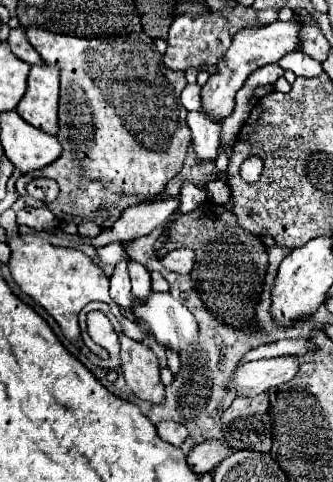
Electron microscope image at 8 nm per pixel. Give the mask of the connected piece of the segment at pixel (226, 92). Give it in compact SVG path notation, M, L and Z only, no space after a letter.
M277 20L277 22L271 22L269 26L253 26L251 24L247 28L241 28L233 36L229 50L221 56L221 60L217 64L217 72L211 74L209 82L203 86L203 112L207 112L215 120L227 118L235 106L237 90L243 86L243 82L247 80L247 76L253 70L257 70L265 64L273 64L287 52L297 50L297 46L299 46L297 32L299 32L299 26L293 20L289 20L289 22Z

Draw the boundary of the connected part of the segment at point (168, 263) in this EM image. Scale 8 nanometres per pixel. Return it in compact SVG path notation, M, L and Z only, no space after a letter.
M177 248L171 250L165 258L161 258L163 268L167 268L169 272L177 272L177 274L189 274L195 262L195 254L189 248Z

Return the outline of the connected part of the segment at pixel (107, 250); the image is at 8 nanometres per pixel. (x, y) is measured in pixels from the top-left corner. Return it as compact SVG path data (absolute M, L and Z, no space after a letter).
M111 242L111 244L103 246L103 248L97 248L97 258L103 264L115 266L117 262L121 262L121 258L125 258L125 250L123 250L121 242Z

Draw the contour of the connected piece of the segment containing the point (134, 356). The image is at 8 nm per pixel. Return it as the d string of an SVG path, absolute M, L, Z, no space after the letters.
M91 302L91 304L87 304L83 310L81 310L81 314L79 314L79 326L81 326L81 338L83 338L83 342L85 342L85 346L93 352L93 354L97 354L99 358L109 358L109 352L105 350L105 348L101 348L101 346L97 346L89 336L87 336L87 330L85 330L86 325L86 317L87 312L91 312L91 310L101 310L109 320L113 326L115 326L115 332L119 334L119 344L121 344L121 370L123 370L123 376L125 376L125 382L127 382L127 386L131 388L131 392L137 396L137 398L141 398L141 400L149 400L149 402L161 402L163 400L163 384L161 384L161 380L159 380L159 360L157 360L157 356L143 344L143 342L137 342L137 340L131 340L131 338L127 338L125 334L123 334L121 326L119 326L119 322L117 318L111 313L110 307L107 304L103 304L103 302Z

